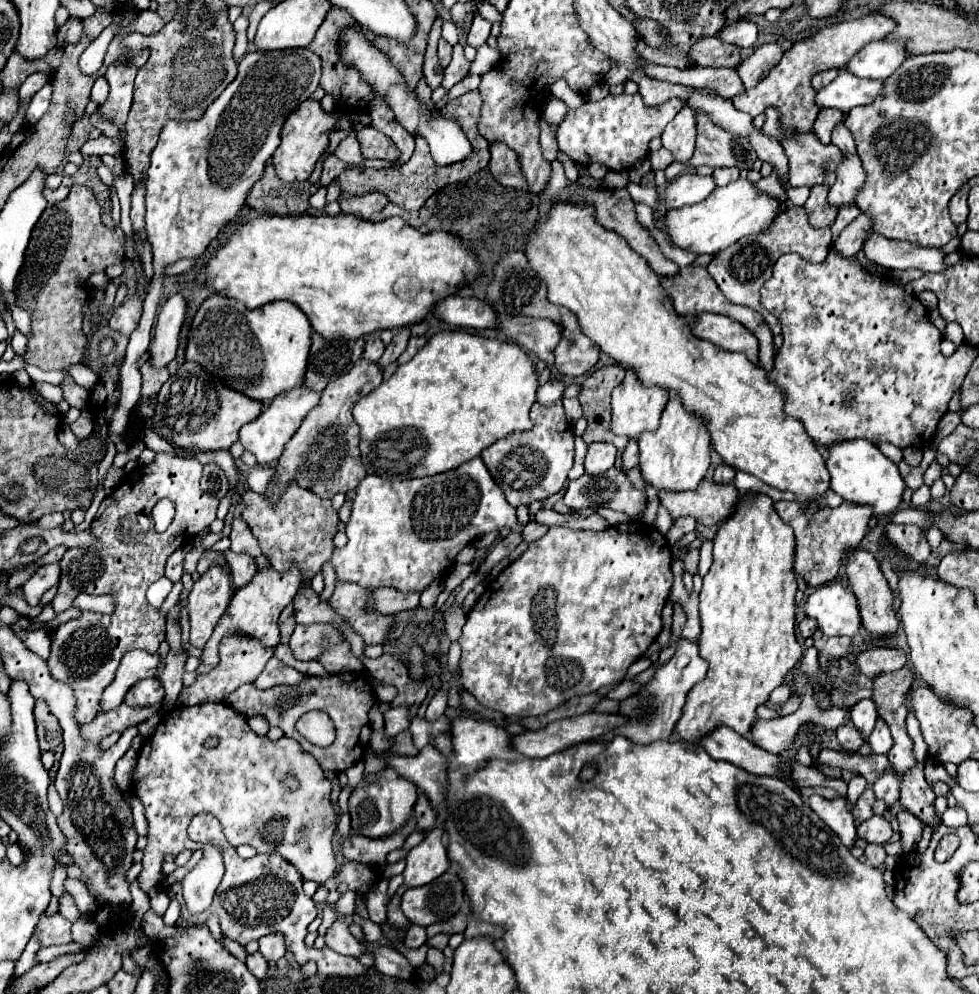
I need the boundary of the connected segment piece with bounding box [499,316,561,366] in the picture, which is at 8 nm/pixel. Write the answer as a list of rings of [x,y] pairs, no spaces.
[[[513,316],[513,318],[501,320],[499,328],[525,352],[537,354],[549,366],[553,364],[553,350],[561,340],[561,326],[545,318]]]

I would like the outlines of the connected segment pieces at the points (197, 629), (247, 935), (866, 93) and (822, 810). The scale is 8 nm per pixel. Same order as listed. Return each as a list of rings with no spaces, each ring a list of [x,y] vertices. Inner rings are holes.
[[[221,566],[209,568],[193,586],[187,602],[189,624],[191,624],[191,644],[203,648],[211,638],[217,622],[225,614],[231,602],[231,582],[227,570]]]
[[[199,814],[189,824],[189,838],[195,840],[195,842],[209,842],[213,846],[219,846],[219,850],[223,854],[223,860],[225,860],[225,876],[223,876],[219,888],[217,888],[213,906],[209,906],[209,910],[205,910],[201,914],[189,914],[182,897],[183,877],[201,860],[203,857],[202,850],[194,851],[185,866],[178,867],[175,872],[167,874],[159,882],[159,888],[171,900],[179,901],[181,918],[191,926],[203,926],[213,914],[217,914],[223,936],[227,936],[229,940],[233,940],[241,946],[245,946],[253,940],[259,940],[261,936],[267,936],[267,934],[283,934],[285,946],[287,946],[289,952],[293,952],[295,962],[299,966],[313,960],[317,964],[317,970],[319,970],[321,976],[329,976],[329,978],[331,976],[337,976],[337,978],[363,976],[367,972],[367,968],[361,966],[357,958],[341,956],[327,946],[323,950],[315,950],[315,948],[307,948],[303,944],[303,928],[307,928],[317,918],[317,904],[303,894],[303,888],[301,888],[303,880],[297,874],[297,870],[277,854],[257,854],[251,860],[241,860],[231,844],[223,844],[225,838],[221,836],[221,832],[219,832],[219,836],[215,836],[215,826],[217,826],[215,820],[217,818],[213,814]]]
[[[847,68],[839,70],[839,76],[817,92],[817,106],[821,108],[837,108],[843,114],[847,114],[855,106],[871,104],[877,94],[881,94],[883,80],[865,80],[851,74]]]
[[[813,794],[809,798],[809,806],[841,838],[845,848],[853,848],[857,840],[857,830],[855,830],[855,822],[853,822],[853,816],[849,812],[849,804],[845,798],[827,800],[823,796]]]

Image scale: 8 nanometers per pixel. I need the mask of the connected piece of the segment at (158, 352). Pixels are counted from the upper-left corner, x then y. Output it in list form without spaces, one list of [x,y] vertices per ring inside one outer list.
[[[183,294],[171,296],[159,310],[157,326],[155,326],[155,342],[151,344],[151,360],[153,366],[167,366],[179,348],[179,334],[185,322],[187,302]]]

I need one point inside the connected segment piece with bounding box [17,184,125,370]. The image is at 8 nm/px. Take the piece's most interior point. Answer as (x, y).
(69, 243)

